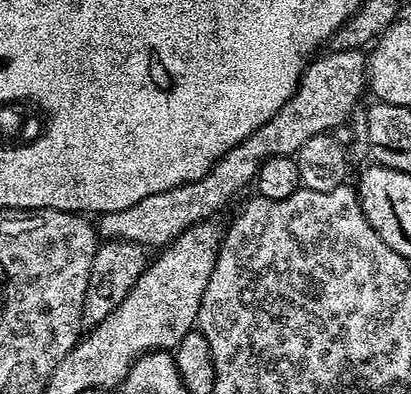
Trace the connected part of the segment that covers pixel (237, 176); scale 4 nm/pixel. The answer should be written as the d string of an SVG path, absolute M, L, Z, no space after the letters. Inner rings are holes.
M327 50L325 54L319 54L307 66L297 89L288 101L284 101L276 117L264 121L256 133L244 137L240 145L228 149L228 153L224 153L224 157L212 165L207 175L194 183L164 189L164 193L152 193L152 197L144 197L144 201L136 201L136 205L123 211L101 212L96 219L99 236L106 241L123 239L147 249L161 249L192 225L211 220L212 215L222 210L233 195L240 194L249 183L251 186L258 174L258 166L264 160L285 155L297 156L298 150L307 141L312 141L312 137L333 132L333 127L340 126L346 118L349 120L358 107L358 98L368 91L367 56L361 50Z

